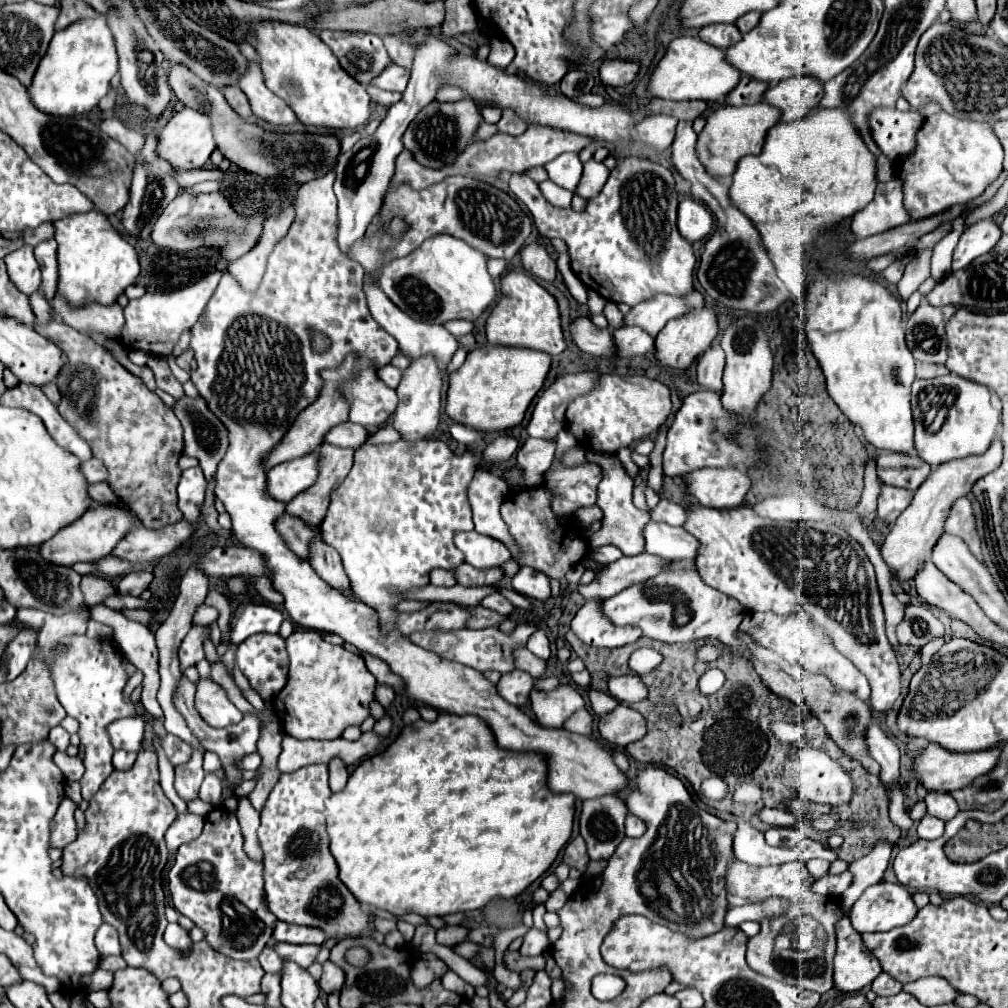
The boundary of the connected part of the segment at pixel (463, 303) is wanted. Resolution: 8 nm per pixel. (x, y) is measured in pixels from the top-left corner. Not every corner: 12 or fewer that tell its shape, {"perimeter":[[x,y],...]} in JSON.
{"perimeter":[[448,234],[380,272],[420,322],[476,320],[496,298],[486,256]]}

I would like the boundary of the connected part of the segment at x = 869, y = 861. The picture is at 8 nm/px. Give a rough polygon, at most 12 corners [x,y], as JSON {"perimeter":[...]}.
{"perimeter":[[878,840],[850,864],[854,882],[842,894],[846,910],[868,886],[882,880],[894,844]]}

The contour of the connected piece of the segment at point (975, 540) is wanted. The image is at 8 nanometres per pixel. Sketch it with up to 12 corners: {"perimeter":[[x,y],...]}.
{"perimeter":[[958,498],[946,532],[960,536],[984,564],[976,518],[968,498]]}

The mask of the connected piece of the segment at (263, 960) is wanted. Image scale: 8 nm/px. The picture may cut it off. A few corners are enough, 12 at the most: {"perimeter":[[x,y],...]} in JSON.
{"perimeter":[[272,944],[258,956],[266,972],[282,970],[282,958],[278,958]]}

